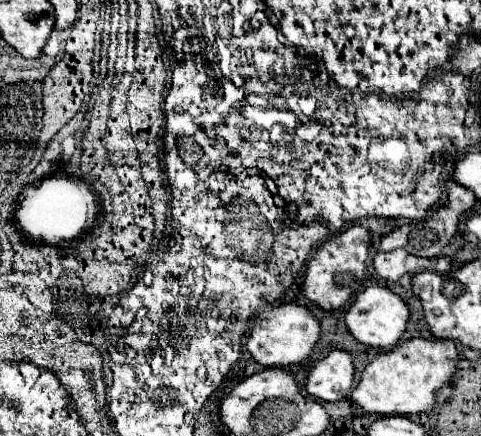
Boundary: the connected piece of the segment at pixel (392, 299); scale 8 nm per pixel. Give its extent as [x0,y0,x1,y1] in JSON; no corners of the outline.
[346,285,410,349]

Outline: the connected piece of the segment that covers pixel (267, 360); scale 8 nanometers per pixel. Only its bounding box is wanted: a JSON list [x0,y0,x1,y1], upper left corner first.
[248,303,322,367]

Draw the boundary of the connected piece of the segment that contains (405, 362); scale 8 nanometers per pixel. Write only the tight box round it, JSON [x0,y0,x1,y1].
[352,339,460,415]

